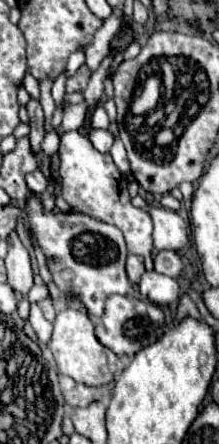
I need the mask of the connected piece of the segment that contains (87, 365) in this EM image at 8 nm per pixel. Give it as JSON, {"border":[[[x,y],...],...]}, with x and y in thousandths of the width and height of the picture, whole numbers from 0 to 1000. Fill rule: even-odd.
{"border":[[[311,691],[256,709],[228,791],[247,800],[247,813],[274,831],[274,840],[329,849],[347,863],[384,863],[384,867],[420,867],[420,872],[493,867],[521,858],[521,840],[539,836],[539,804],[438,764],[429,727],[411,723],[411,714],[329,691]]]}

